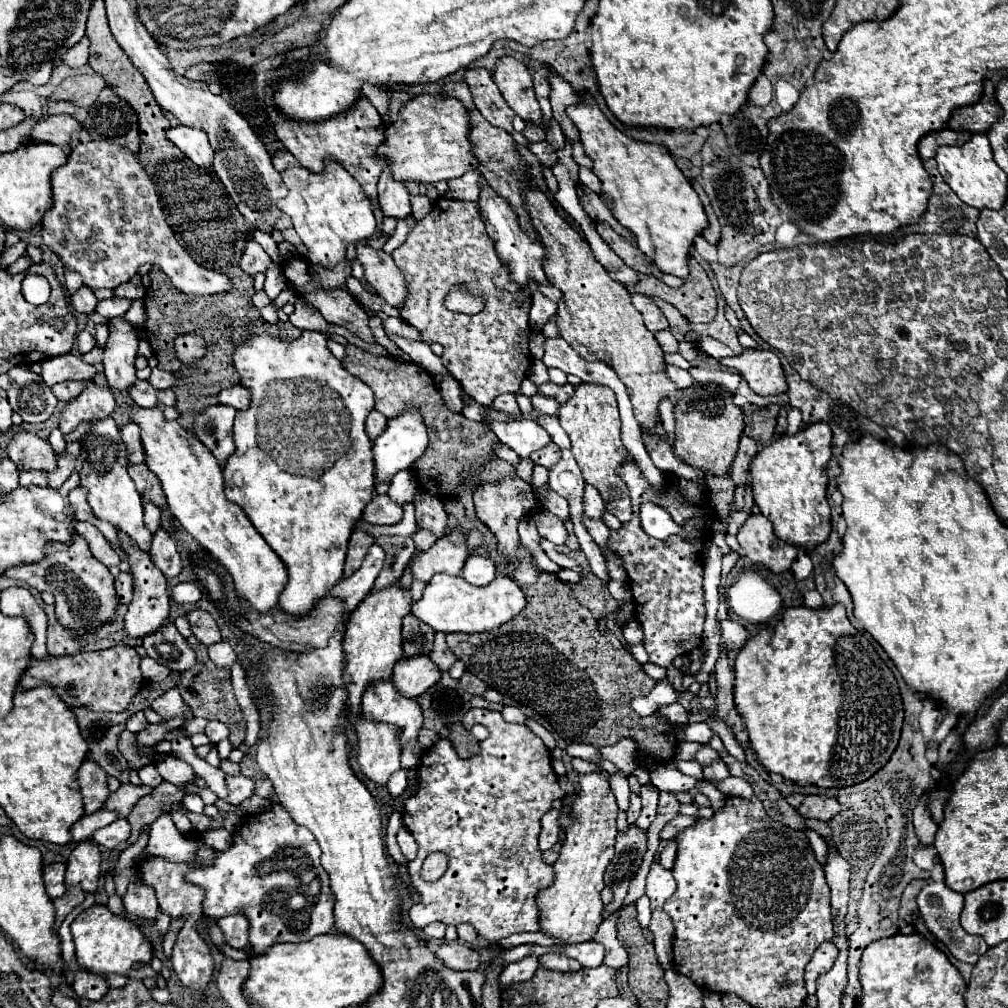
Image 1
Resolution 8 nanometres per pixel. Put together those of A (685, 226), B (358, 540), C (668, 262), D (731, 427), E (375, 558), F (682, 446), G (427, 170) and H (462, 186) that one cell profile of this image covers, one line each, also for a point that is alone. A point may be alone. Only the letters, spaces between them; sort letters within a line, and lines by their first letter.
A C
B
D F
E
G
H

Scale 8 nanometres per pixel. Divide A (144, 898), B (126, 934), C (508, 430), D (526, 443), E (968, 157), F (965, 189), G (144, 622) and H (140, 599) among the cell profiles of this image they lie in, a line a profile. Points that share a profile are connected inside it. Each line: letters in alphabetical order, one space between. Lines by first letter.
A
B
C D
E F
G H

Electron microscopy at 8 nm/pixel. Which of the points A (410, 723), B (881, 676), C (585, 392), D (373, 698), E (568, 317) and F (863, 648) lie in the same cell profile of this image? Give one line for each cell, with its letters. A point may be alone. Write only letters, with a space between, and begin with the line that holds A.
A D
B F
C
E

